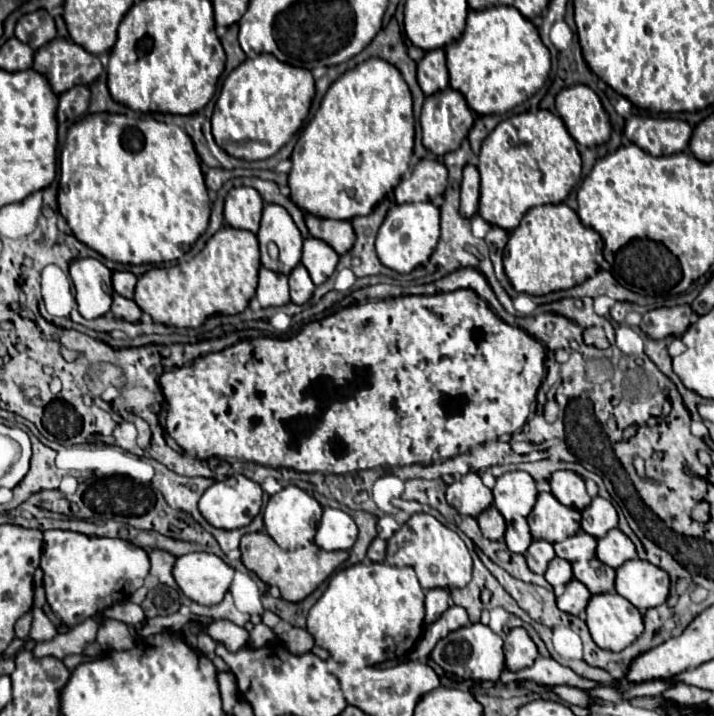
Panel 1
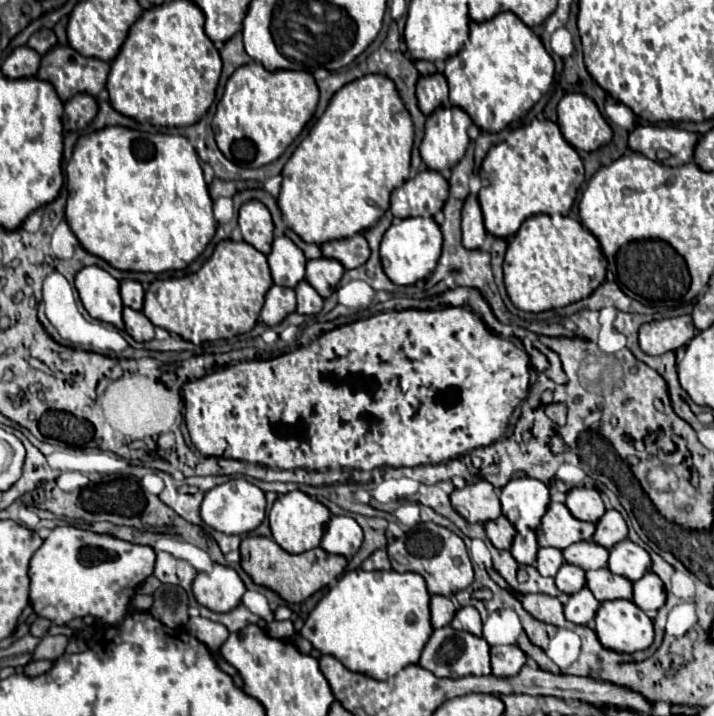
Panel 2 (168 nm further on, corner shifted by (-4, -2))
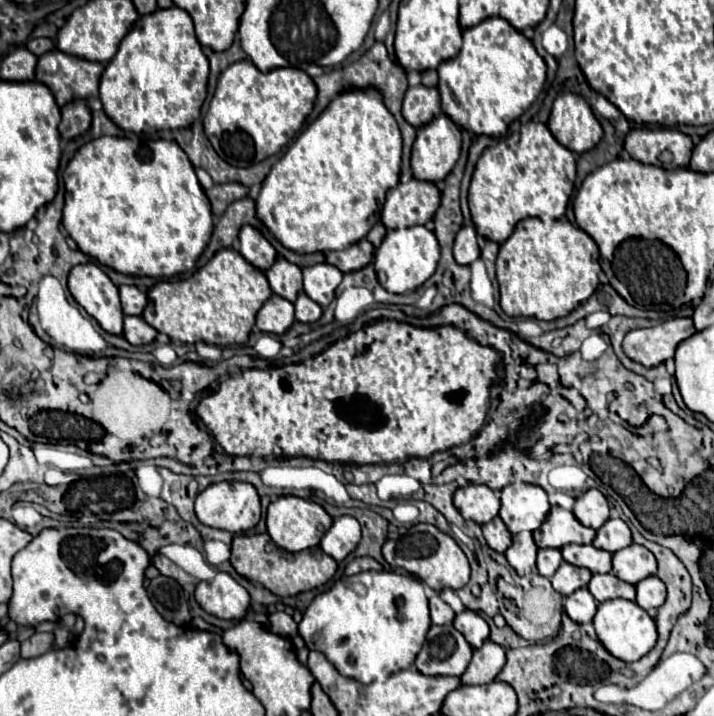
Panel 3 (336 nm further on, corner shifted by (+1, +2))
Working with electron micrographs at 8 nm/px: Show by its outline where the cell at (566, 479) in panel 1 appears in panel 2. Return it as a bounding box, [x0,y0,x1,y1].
[566,487,606,523]

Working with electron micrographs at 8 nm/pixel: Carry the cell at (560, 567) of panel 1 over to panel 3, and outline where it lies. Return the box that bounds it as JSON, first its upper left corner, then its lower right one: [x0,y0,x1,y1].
[551,563,591,595]

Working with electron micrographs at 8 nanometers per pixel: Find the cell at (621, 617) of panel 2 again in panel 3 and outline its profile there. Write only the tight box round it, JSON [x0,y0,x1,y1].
[593,599,657,661]

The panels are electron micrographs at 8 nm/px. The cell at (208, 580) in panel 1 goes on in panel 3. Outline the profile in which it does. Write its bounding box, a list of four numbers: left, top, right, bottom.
[195,571,251,619]

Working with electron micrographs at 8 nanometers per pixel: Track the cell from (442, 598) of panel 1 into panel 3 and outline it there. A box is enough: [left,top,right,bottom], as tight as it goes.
[429,593,455,625]

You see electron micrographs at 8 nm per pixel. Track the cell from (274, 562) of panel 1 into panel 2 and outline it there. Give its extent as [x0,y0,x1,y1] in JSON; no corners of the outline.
[240,537,346,603]

